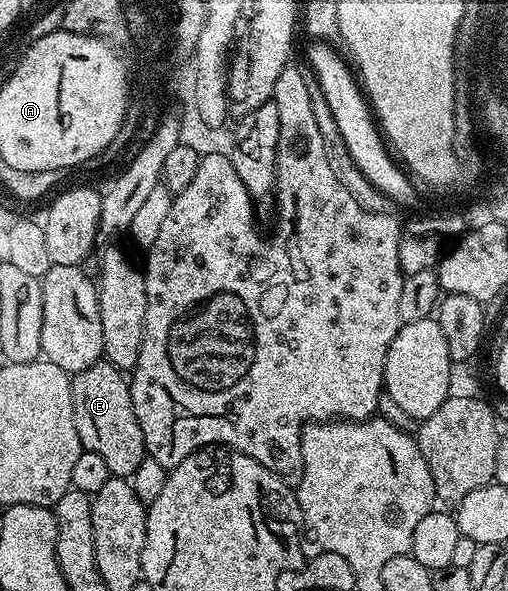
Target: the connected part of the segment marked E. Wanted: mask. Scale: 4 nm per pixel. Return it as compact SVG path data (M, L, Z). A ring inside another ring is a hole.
M102 361L72 376L71 382L75 433L79 433L82 448L97 454L106 463L112 478L129 479L147 458L147 452L139 417L135 417L126 372Z

